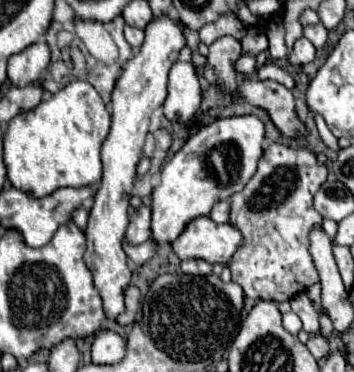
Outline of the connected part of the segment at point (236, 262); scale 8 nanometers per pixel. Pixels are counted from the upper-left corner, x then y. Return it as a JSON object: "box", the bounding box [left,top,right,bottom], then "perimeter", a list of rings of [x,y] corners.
{"box":[228,142,328,300],"perimeter":[[[268,142],[256,174],[242,192],[230,196],[230,224],[240,230],[242,244],[228,260],[232,280],[242,286],[244,296],[256,300],[290,300],[318,282],[318,270],[310,256],[310,230],[322,226],[312,198],[326,182],[328,168],[318,164],[308,146]]]}

